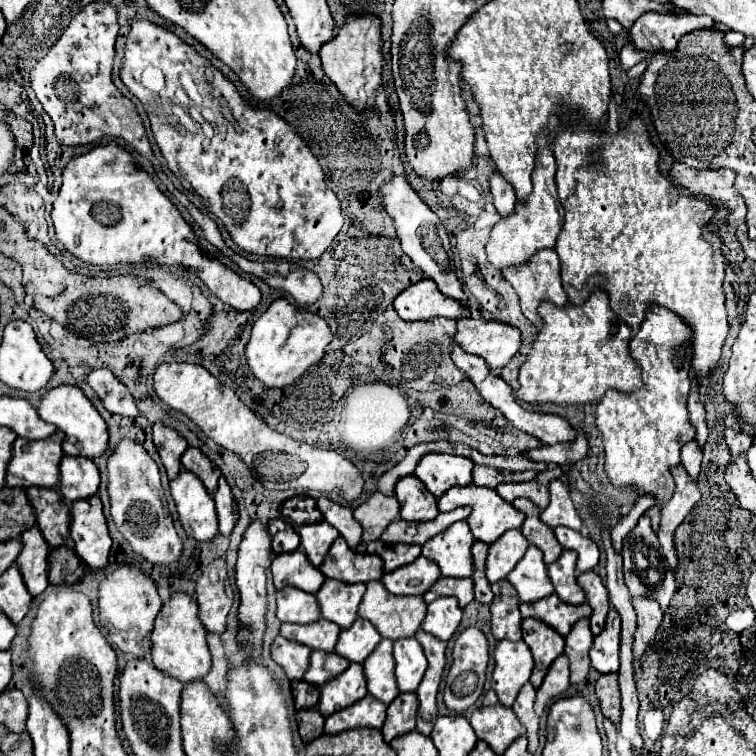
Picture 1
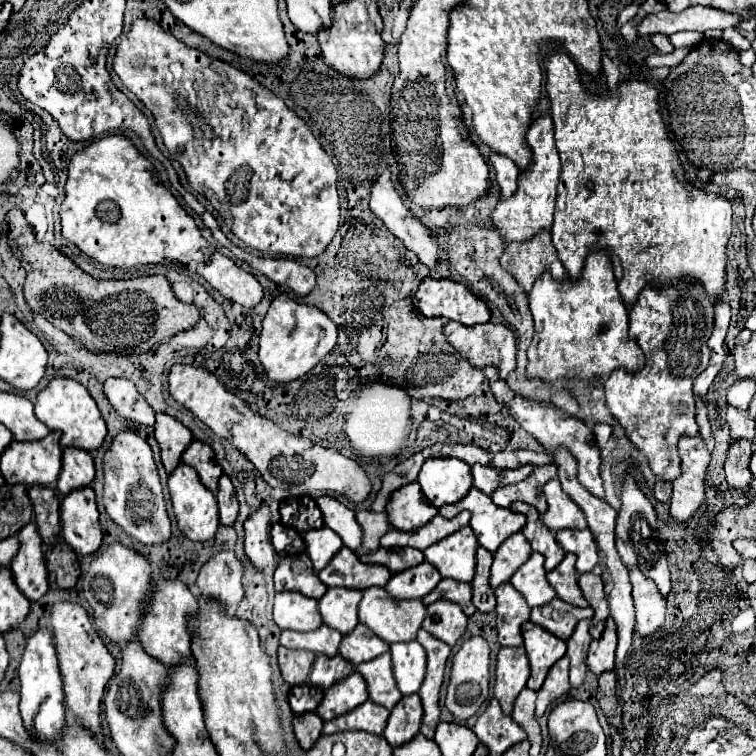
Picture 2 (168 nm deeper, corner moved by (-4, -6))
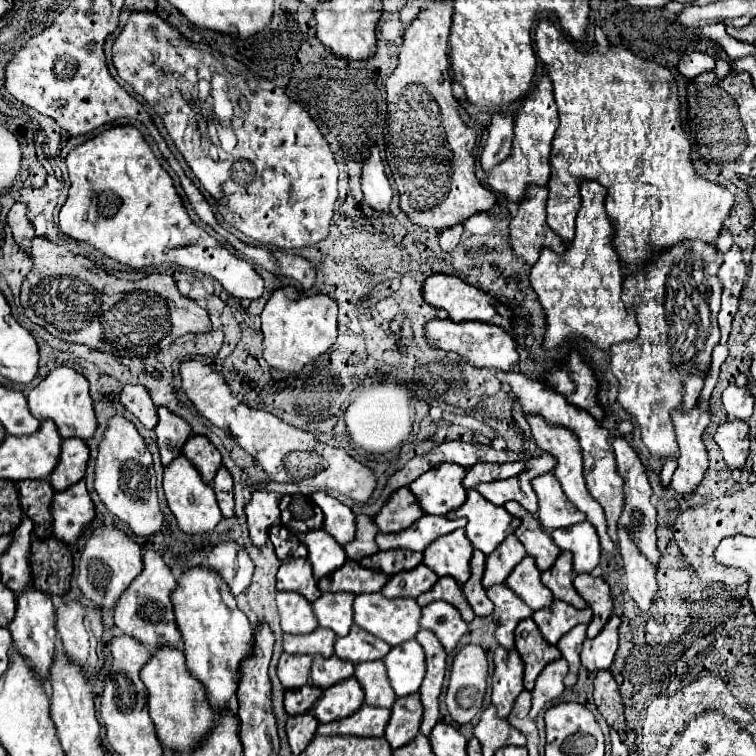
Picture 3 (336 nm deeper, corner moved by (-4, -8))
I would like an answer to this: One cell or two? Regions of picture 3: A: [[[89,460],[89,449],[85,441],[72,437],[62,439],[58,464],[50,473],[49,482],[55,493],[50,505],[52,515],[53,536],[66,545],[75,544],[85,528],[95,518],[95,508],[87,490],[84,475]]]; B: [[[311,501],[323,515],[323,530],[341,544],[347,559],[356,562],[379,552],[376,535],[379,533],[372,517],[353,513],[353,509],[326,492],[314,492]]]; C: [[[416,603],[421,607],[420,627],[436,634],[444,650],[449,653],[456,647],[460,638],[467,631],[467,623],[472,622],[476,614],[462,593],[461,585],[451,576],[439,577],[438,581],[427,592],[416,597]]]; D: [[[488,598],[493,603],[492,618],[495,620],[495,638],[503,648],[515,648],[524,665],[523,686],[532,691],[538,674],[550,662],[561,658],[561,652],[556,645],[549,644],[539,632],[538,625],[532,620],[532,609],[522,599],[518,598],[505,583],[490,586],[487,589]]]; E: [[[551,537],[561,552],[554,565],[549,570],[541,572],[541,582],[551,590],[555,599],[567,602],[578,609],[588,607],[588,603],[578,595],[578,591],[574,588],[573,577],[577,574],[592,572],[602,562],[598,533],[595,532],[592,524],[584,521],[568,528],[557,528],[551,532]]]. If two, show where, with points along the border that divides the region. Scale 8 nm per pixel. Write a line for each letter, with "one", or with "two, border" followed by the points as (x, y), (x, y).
A: two, border (82, 479), (68, 487), (55, 491)
B: two, border (356, 514), (354, 516), (354, 535), (350, 541), (342, 546)
C: two, border (421, 608), (430, 601), (446, 601), (459, 613), (466, 623)
D: two, border (531, 617), (525, 617), (514, 628), (515, 647)
E: two, border (561, 551), (566, 550), (572, 556), (572, 570), (574, 574)

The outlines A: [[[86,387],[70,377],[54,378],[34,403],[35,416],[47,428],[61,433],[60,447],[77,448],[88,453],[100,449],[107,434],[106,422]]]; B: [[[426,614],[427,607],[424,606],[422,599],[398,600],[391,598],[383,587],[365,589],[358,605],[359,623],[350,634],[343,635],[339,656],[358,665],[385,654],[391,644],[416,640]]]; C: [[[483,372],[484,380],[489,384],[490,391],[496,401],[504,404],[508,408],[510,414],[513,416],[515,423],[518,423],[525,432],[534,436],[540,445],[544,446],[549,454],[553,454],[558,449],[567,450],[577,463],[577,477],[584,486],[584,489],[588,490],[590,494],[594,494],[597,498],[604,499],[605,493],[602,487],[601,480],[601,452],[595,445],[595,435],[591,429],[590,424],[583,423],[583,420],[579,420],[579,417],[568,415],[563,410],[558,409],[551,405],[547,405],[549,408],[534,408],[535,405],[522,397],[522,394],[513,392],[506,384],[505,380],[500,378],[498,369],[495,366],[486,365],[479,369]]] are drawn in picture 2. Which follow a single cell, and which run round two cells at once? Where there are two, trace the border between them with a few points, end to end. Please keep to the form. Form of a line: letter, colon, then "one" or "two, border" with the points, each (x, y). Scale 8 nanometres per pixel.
A: one
B: two, border (359, 623), (367, 625), (379, 637), (390, 644)
C: one

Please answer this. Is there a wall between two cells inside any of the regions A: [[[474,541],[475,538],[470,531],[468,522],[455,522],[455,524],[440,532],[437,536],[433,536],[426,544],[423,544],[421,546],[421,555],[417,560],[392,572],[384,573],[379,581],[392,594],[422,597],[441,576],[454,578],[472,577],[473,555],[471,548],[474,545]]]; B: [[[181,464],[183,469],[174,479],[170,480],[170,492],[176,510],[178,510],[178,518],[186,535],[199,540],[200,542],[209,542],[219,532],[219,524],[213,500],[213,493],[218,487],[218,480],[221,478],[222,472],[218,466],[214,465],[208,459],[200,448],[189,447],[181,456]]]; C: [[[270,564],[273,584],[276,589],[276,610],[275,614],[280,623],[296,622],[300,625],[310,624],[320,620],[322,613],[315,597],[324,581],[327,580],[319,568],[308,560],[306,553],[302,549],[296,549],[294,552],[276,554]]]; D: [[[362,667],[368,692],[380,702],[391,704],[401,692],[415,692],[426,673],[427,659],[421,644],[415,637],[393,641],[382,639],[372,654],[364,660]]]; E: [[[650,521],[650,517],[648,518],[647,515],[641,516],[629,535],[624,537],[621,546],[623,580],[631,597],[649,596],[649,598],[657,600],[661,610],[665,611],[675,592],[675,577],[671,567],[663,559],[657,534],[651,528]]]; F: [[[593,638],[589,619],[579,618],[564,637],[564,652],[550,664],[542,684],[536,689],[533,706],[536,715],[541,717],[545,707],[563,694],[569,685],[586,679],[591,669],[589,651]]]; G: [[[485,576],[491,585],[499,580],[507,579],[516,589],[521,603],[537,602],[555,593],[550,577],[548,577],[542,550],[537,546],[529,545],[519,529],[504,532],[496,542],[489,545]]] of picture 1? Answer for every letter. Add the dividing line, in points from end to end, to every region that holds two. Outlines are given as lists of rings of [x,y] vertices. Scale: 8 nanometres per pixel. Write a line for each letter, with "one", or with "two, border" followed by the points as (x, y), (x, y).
A: two, border (421, 555), (430, 559), (437, 566), (441, 575)
B: two, border (183, 469), (191, 471), (211, 494)
C: two, border (276, 591), (282, 587), (292, 585), (314, 594)
D: two, border (393, 641), (394, 674), (396, 685), (401, 691)
E: one
F: two, border (564, 653), (568, 660), (568, 680), (571, 683)
G: two, border (528, 544), (523, 556), (507, 574), (507, 578)

